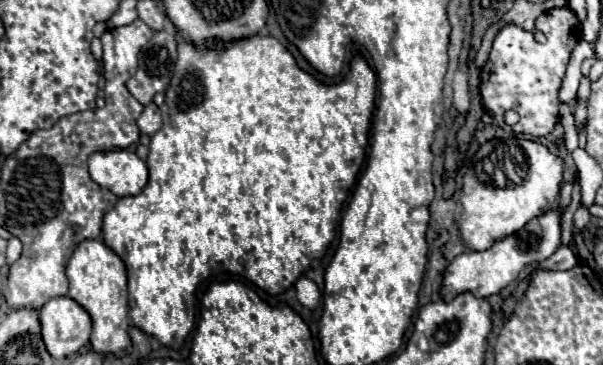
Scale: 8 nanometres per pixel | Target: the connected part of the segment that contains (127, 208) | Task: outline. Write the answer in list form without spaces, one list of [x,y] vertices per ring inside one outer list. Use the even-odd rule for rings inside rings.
[[[254,35],[246,37],[246,41],[234,41],[226,47],[226,51],[218,49],[198,49],[190,41],[178,41],[178,61],[176,71],[166,89],[166,101],[160,107],[164,125],[158,131],[160,137],[152,137],[150,155],[146,159],[150,177],[140,195],[122,197],[116,201],[110,213],[104,215],[104,243],[112,247],[126,263],[128,269],[128,307],[134,325],[148,335],[160,339],[162,345],[180,349],[184,345],[186,335],[194,327],[196,319],[196,289],[198,285],[210,277],[212,263],[222,263],[228,271],[244,275],[248,269],[248,281],[268,291],[270,295],[278,295],[294,285],[298,277],[302,277],[314,259],[320,259],[328,245],[336,235],[336,225],[340,219],[342,203],[346,201],[350,189],[354,187],[356,175],[364,163],[364,149],[369,145],[371,120],[375,110],[374,95],[376,95],[376,75],[366,63],[362,55],[354,55],[350,61],[350,71],[342,79],[342,83],[324,85],[310,73],[298,67],[294,55],[272,35]]]

